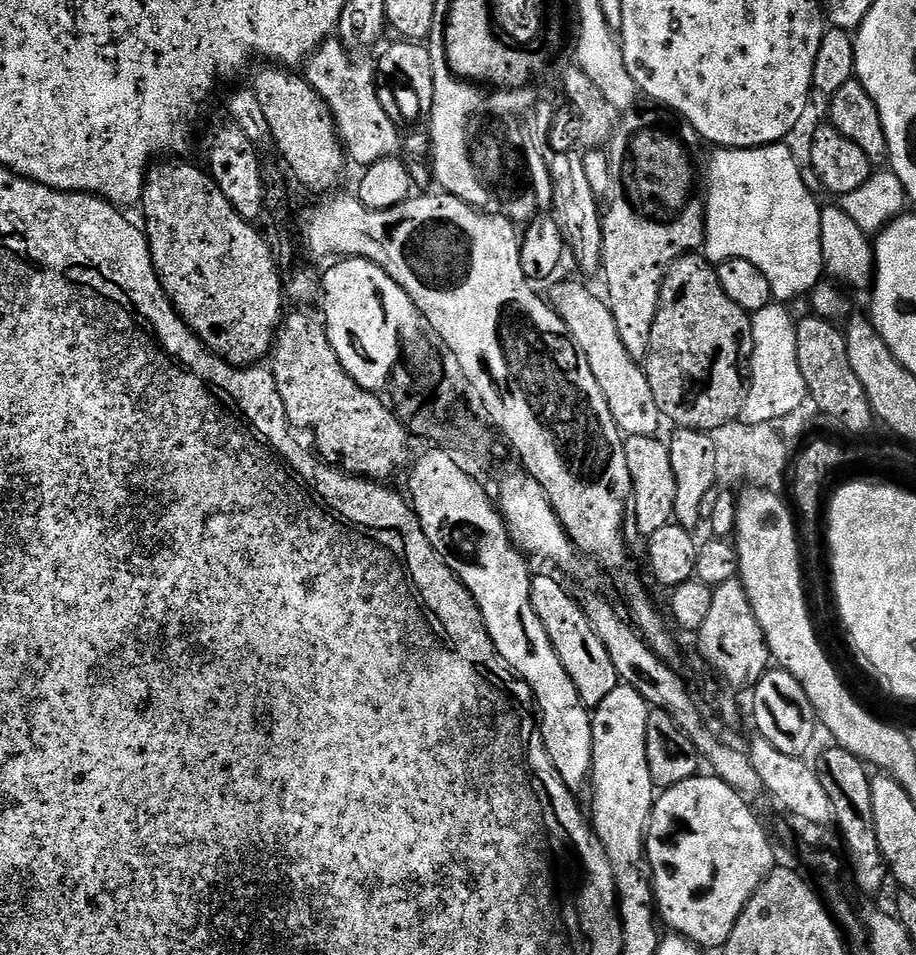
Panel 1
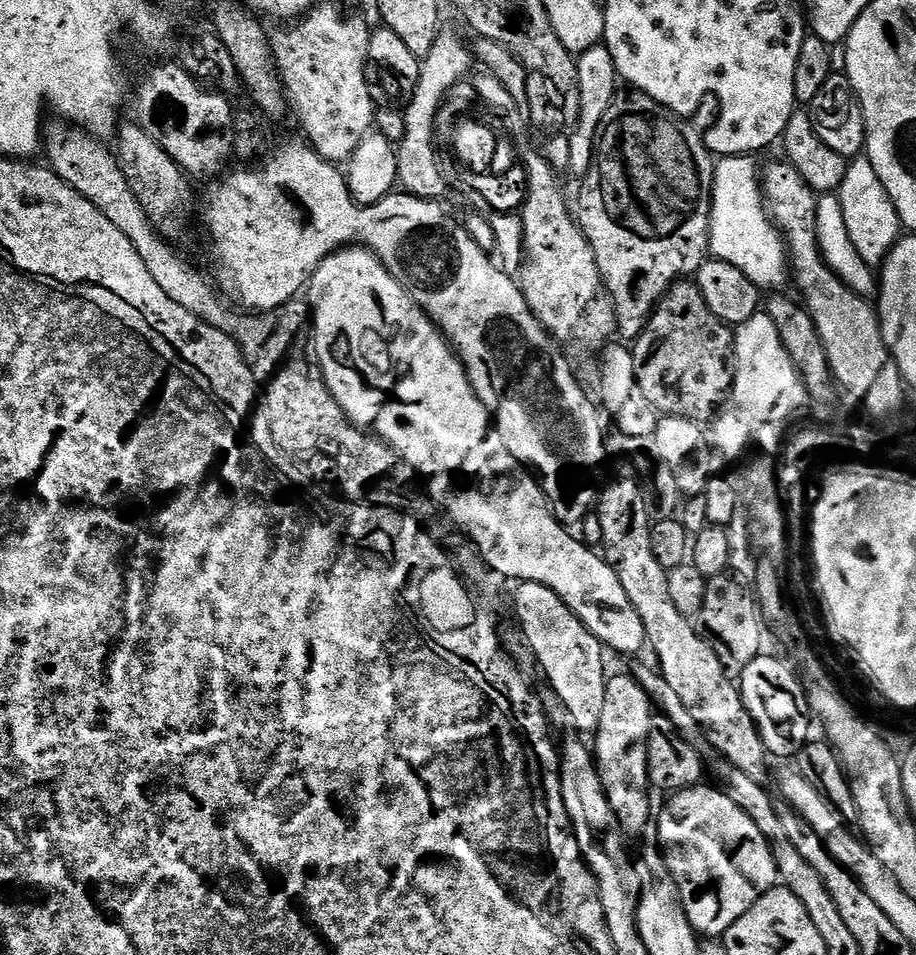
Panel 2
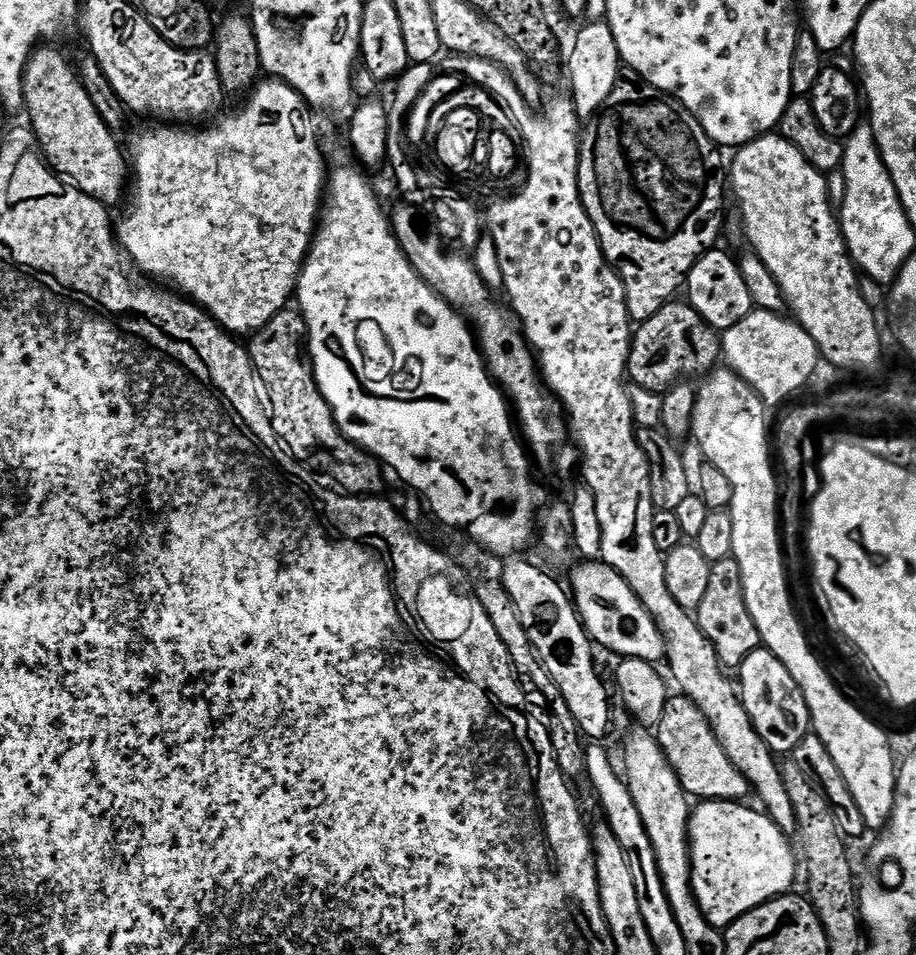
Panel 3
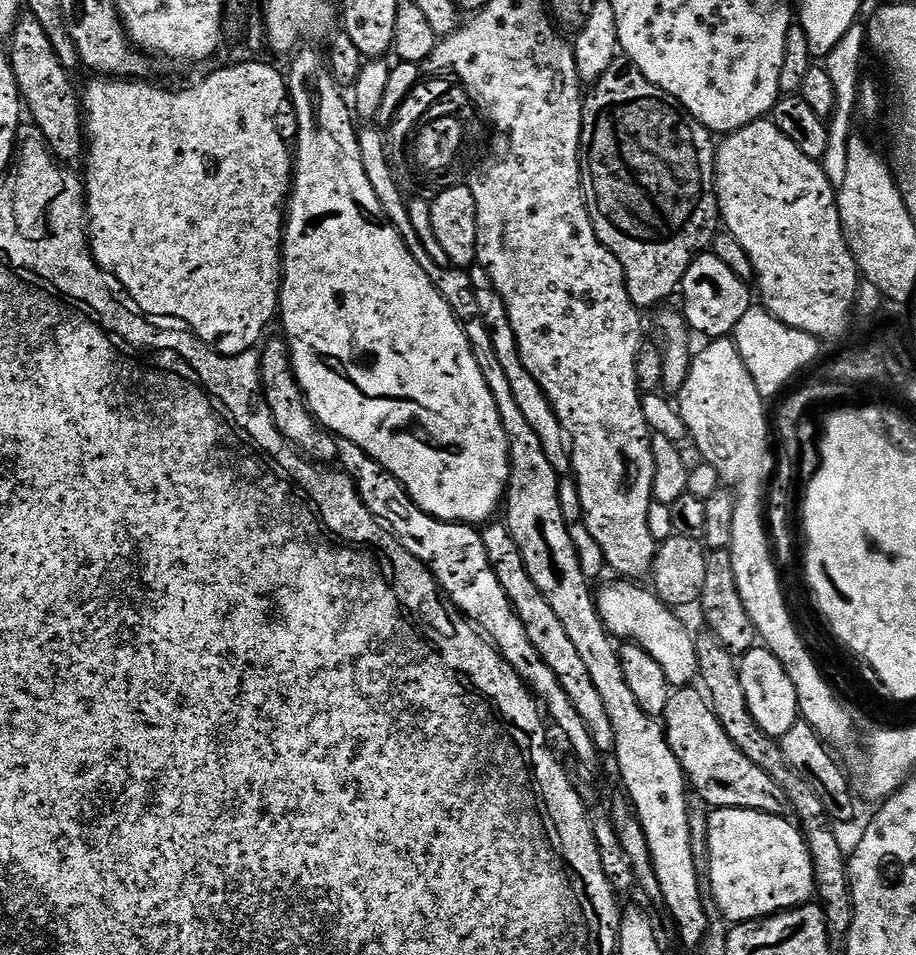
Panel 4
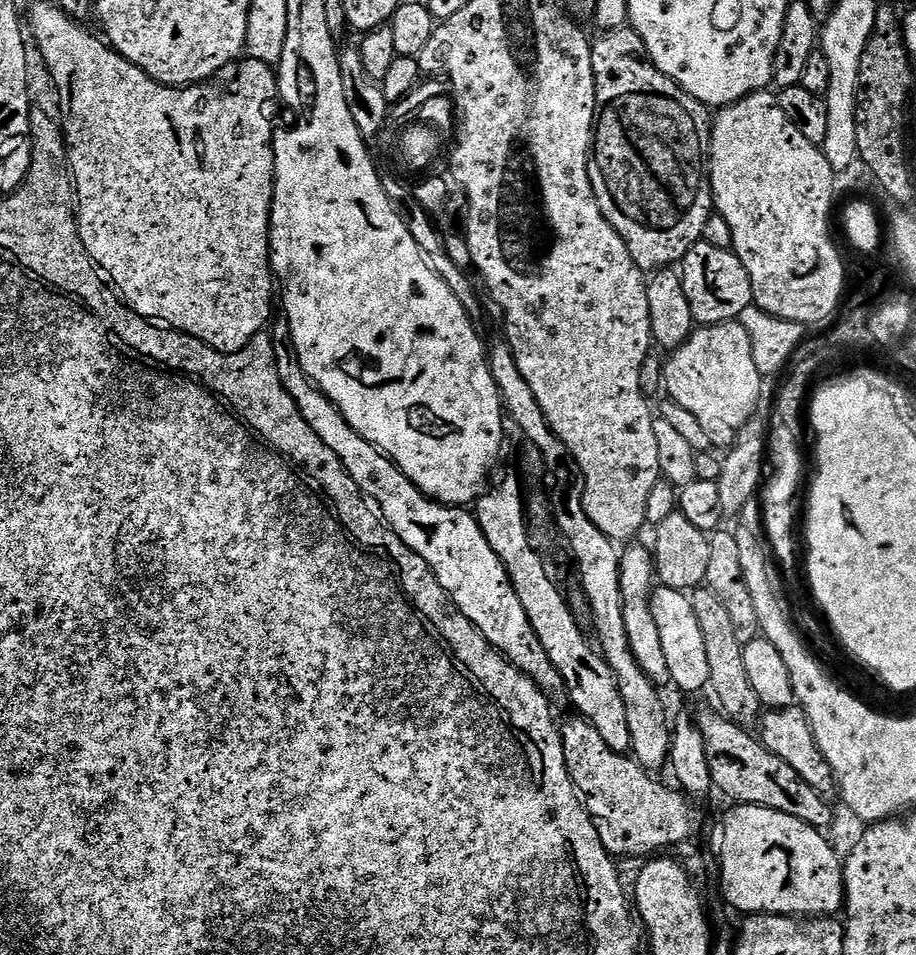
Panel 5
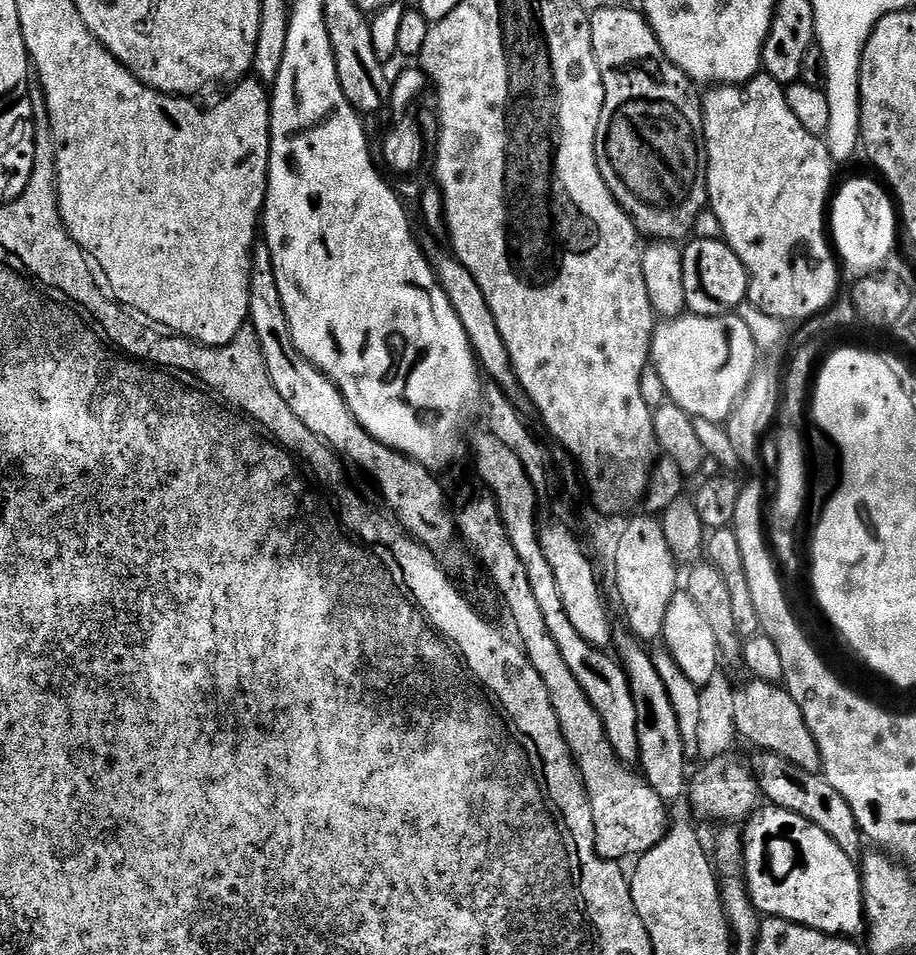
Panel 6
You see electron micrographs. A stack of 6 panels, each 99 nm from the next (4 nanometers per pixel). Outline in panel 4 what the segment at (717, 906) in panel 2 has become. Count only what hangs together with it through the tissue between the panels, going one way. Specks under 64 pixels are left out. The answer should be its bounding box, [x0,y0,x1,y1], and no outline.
[706,808,817,922]

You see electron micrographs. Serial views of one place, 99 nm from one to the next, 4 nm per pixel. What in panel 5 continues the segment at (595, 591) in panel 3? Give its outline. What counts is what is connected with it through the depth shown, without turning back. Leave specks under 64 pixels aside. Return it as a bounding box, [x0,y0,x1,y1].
[652,587,709,692]

